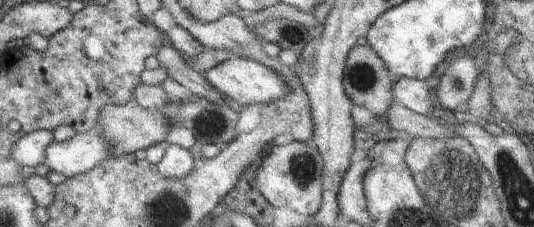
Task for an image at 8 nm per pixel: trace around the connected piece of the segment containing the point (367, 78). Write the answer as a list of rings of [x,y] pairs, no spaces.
[[[355,46],[348,55],[348,61],[343,73],[343,87],[346,96],[352,104],[363,107],[378,117],[379,122],[386,120],[386,115],[390,111],[390,105],[394,99],[392,89],[394,89],[395,79],[390,76],[390,71],[386,68],[386,63],[372,50],[372,47]]]

